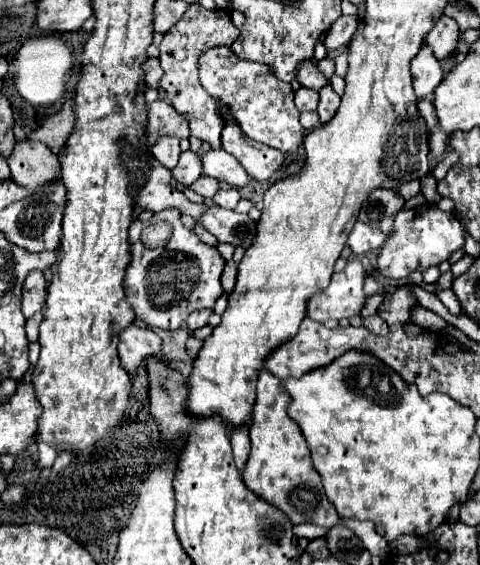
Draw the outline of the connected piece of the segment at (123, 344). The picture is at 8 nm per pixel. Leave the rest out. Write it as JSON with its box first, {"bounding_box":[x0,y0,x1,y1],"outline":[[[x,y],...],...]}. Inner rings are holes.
{"bounding_box":[119,323,161,375],"outline":[[[131,323],[119,335],[119,359],[131,375],[135,375],[137,365],[141,365],[147,355],[157,355],[159,349],[161,337],[149,327],[139,327]]]}

